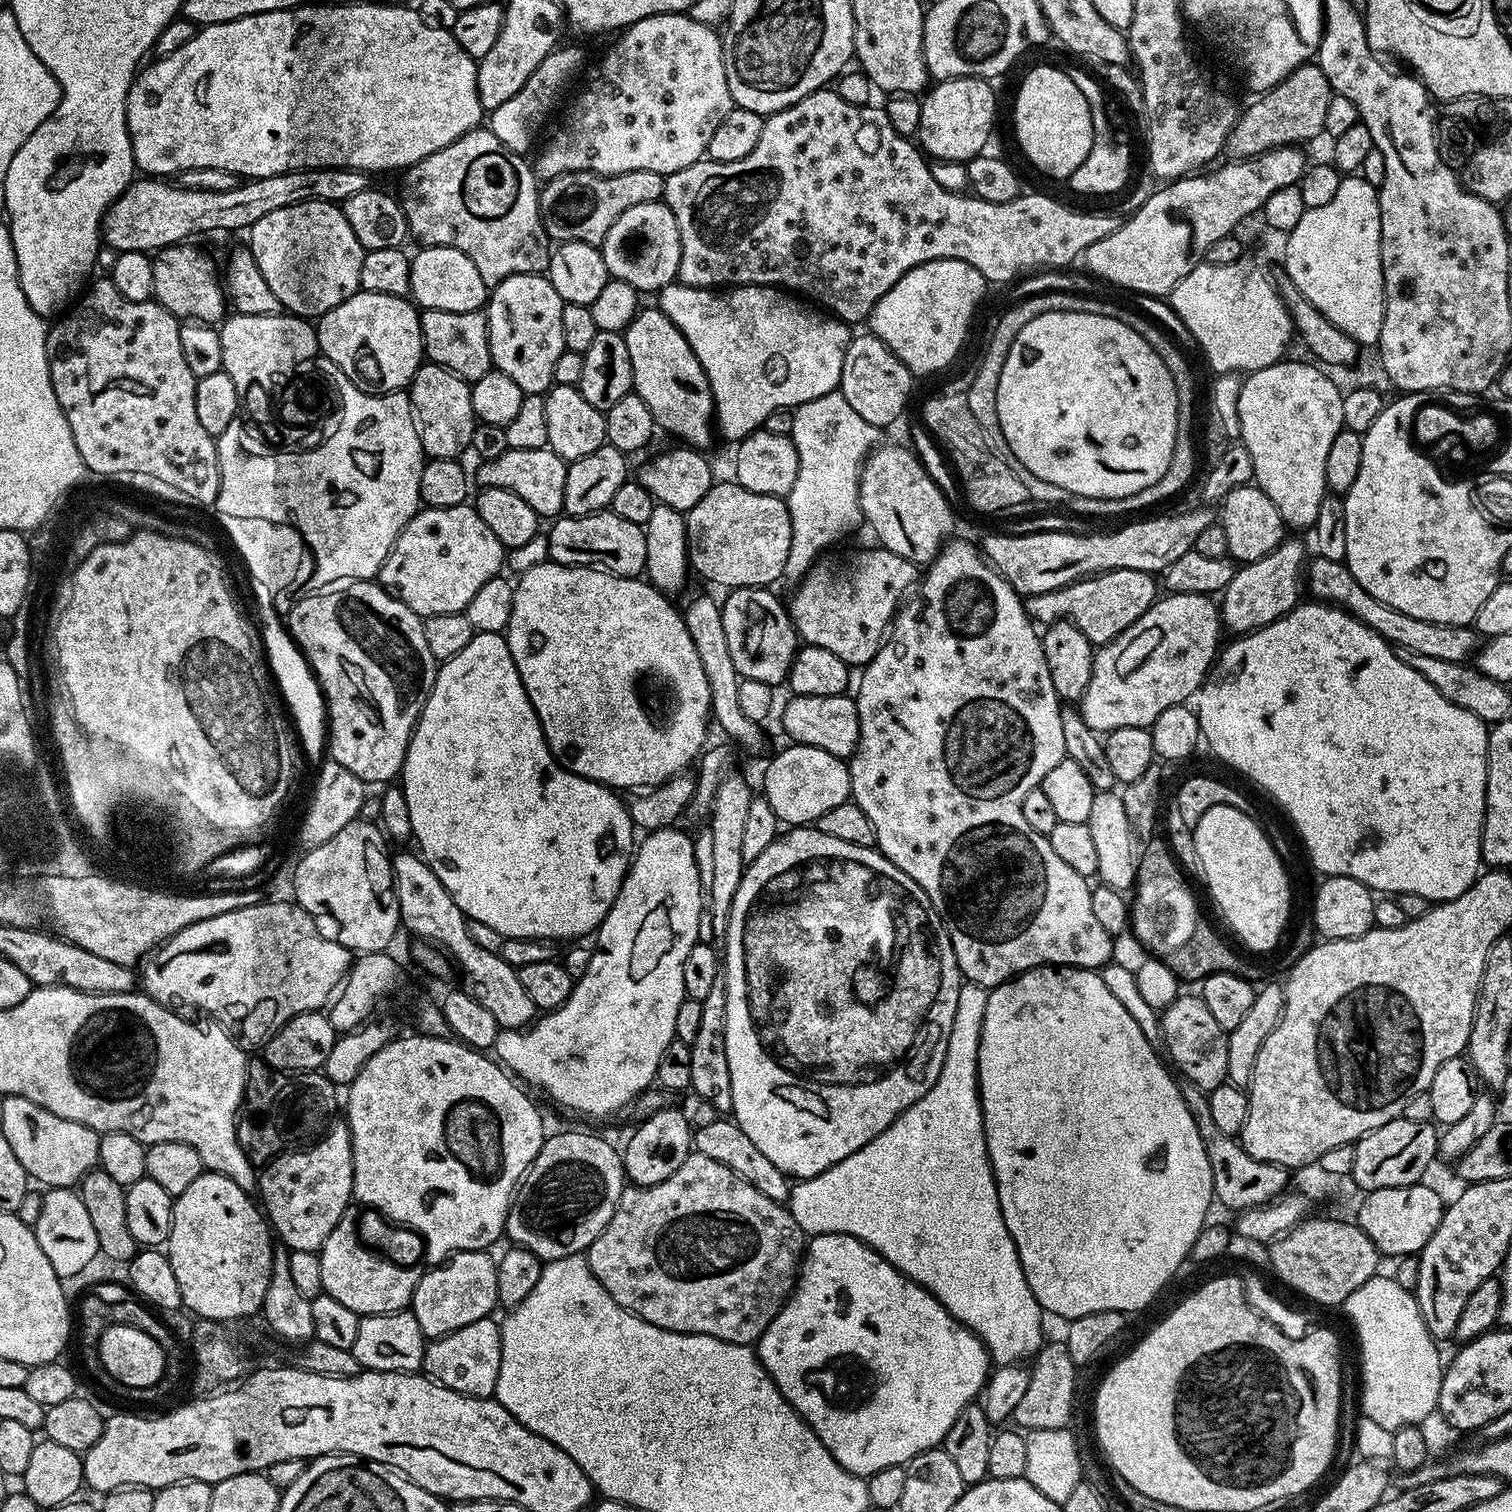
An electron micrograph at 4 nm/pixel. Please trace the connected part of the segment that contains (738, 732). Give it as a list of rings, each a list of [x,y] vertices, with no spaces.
[[[692,596],[685,604],[682,604],[682,615],[686,622],[686,630],[690,630],[690,638],[694,638],[694,646],[698,649],[698,658],[702,658],[702,666],[706,669],[706,680],[710,682],[710,696],[712,702],[711,719],[733,740],[736,744],[741,744],[748,752],[760,752],[764,748],[764,732],[759,723],[746,714],[742,714],[742,709],[738,707],[738,686],[742,679],[734,670],[734,661],[730,658],[730,649],[726,643],[726,629],[722,627],[721,605],[712,596]]]

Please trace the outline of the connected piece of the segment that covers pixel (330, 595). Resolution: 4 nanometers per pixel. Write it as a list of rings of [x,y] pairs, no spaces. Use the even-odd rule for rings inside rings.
[[[353,580],[339,590],[321,592],[294,604],[287,613],[286,627],[304,653],[326,701],[327,755],[365,785],[384,786],[395,781],[401,775],[412,732],[436,681],[438,662],[426,643],[424,620],[379,583]]]

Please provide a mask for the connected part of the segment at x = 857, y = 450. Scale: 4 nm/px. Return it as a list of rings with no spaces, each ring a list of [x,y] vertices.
[[[834,391],[822,394],[822,398],[814,398],[810,402],[801,404],[792,412],[792,430],[790,433],[794,446],[798,450],[798,478],[794,478],[794,486],[786,497],[790,510],[790,526],[792,527],[792,541],[790,554],[786,558],[783,579],[796,582],[817,561],[816,555],[827,544],[835,542],[839,536],[852,532],[862,524],[860,514],[860,467],[869,452],[877,447],[882,440],[881,429],[874,427],[862,414],[854,411],[854,406],[846,402],[841,392]]]

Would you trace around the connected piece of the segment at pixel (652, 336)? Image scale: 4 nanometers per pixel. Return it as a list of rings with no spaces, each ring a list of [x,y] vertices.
[[[641,307],[636,316],[628,324],[628,327],[622,332],[626,342],[626,350],[630,354],[630,366],[632,367],[632,387],[636,395],[650,406],[650,414],[656,419],[657,429],[669,432],[672,436],[677,436],[677,441],[691,446],[697,450],[708,450],[712,444],[712,432],[714,436],[714,405],[712,402],[712,388],[708,385],[708,376],[704,368],[698,362],[690,342],[666,318],[666,314],[660,311],[659,307],[652,308]]]

